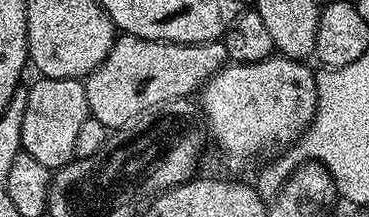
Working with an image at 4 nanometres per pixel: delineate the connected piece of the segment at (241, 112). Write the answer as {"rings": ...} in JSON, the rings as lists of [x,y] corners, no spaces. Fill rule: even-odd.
{"rings":[[[280,54],[263,62],[230,63],[200,89],[201,108],[227,171],[245,172],[264,156],[276,157],[309,129],[317,105],[317,78],[309,66]]]}

